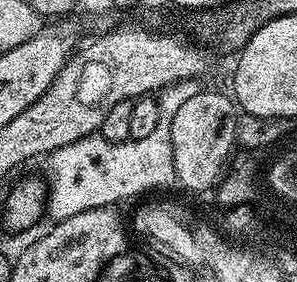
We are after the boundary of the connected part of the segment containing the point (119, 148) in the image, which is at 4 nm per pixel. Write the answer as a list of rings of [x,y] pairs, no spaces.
[[[165,123],[156,126],[148,137],[127,143],[112,143],[100,133],[94,133],[71,145],[63,145],[63,149],[55,149],[44,156],[44,163],[49,170],[47,215],[53,221],[75,217],[75,213],[87,209],[121,205],[124,199],[165,187],[175,179],[171,131],[165,131]]]

